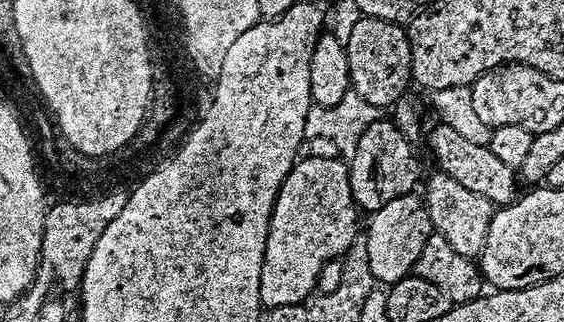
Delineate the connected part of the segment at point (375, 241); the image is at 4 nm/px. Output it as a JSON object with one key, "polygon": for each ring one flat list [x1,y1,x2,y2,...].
{"polygon":[[417,194,395,198,382,209,371,214,368,231,364,236,370,271,381,284,391,285,411,274,426,241,434,233,428,209]]}

